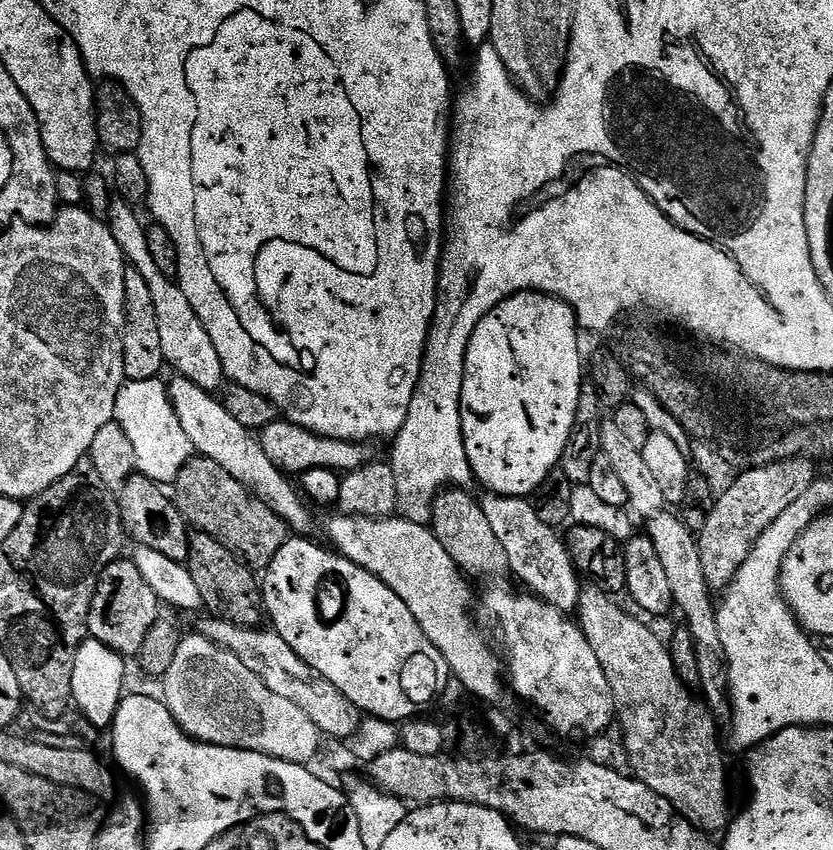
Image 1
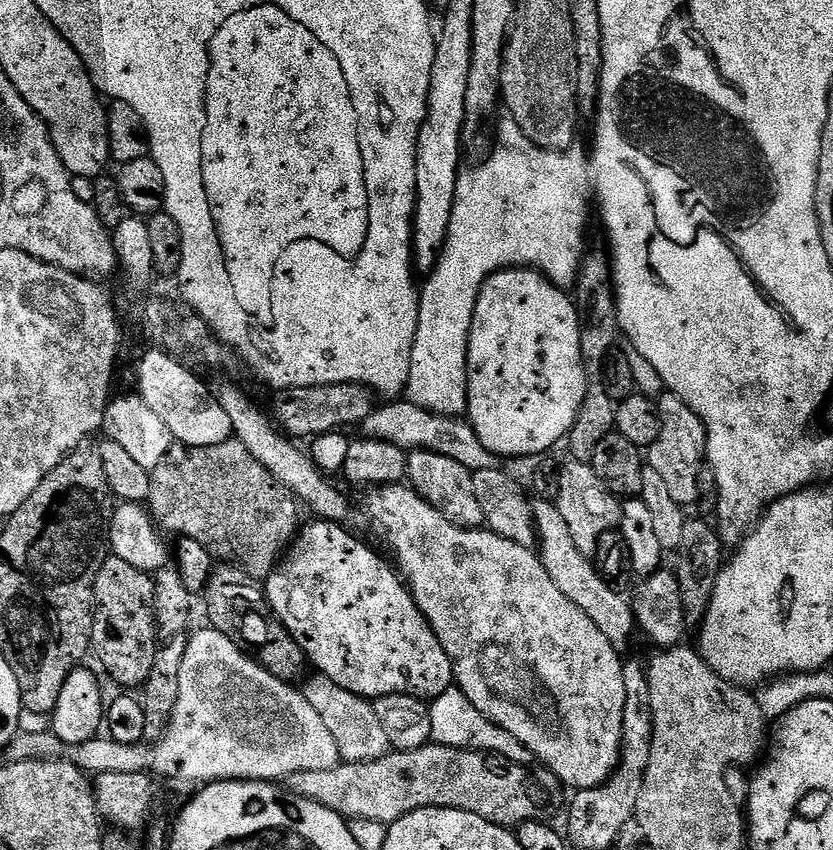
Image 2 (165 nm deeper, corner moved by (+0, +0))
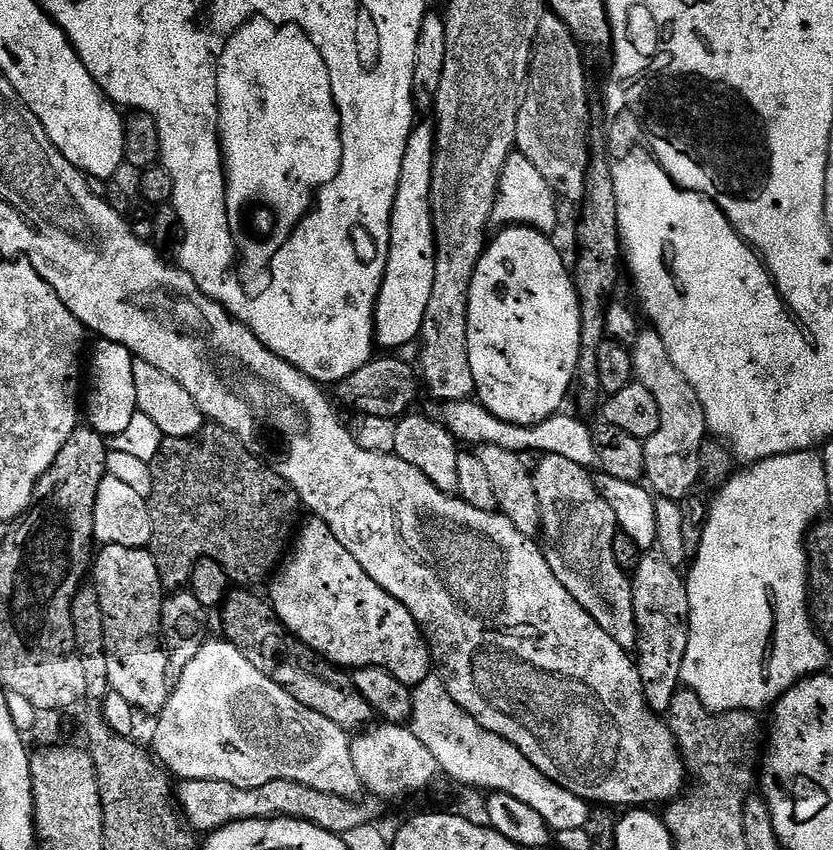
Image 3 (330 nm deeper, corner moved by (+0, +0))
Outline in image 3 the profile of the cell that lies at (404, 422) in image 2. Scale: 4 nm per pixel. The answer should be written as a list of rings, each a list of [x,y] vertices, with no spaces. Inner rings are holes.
[[[472,398],[445,400],[437,408],[440,409],[434,413],[435,419],[443,424],[444,429],[461,445],[479,446],[480,448],[498,446],[498,450],[508,450],[510,452],[534,451],[542,457],[567,458],[569,462],[574,462],[578,466],[589,470],[597,467],[592,428],[589,425],[584,425],[579,420],[579,418],[581,419],[579,415],[576,415],[576,417],[557,414],[537,424],[518,426],[517,424],[502,422],[494,414],[490,414],[490,410],[486,410],[483,404]]]

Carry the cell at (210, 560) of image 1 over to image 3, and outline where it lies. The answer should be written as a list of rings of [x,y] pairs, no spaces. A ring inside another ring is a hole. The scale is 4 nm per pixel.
[[[229,591],[223,605],[224,632],[223,639],[239,650],[250,662],[270,678],[270,682],[278,682],[286,694],[290,694],[302,706],[322,714],[322,718],[330,718],[334,726],[349,734],[359,733],[373,723],[374,713],[370,702],[358,694],[351,675],[331,664],[322,656],[317,656],[313,648],[307,648],[298,637],[285,628],[282,621],[276,618],[272,605],[267,599],[259,600],[255,591]]]

